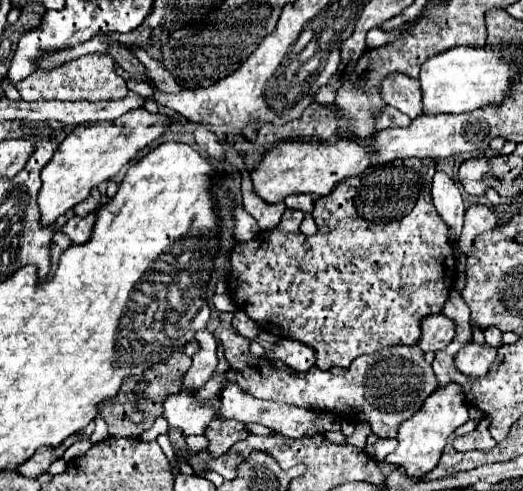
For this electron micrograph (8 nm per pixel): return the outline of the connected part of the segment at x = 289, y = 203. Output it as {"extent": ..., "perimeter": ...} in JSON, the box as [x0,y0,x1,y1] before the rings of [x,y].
{"extent":[284,195,314,215],"perimeter":[[[290,195],[290,197],[286,197],[284,203],[288,209],[300,209],[306,215],[310,215],[314,209],[314,197],[312,195]]]}

